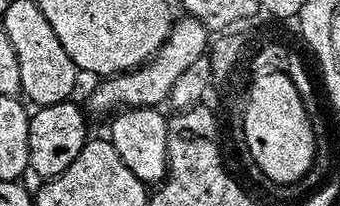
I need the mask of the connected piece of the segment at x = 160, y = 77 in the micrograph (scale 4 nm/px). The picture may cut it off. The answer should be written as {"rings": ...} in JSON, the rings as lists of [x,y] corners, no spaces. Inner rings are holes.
{"rings":[[[190,17],[176,18],[171,25],[171,31],[167,35],[167,40],[159,47],[159,52],[152,55],[147,62],[136,67],[134,71],[121,71],[118,75],[106,76],[91,91],[86,106],[103,115],[106,111],[118,113],[129,107],[153,107],[158,108],[159,103],[168,102],[173,85],[181,73],[185,73],[185,68],[193,65],[197,57],[208,54],[209,51],[209,32],[201,21]]]}

